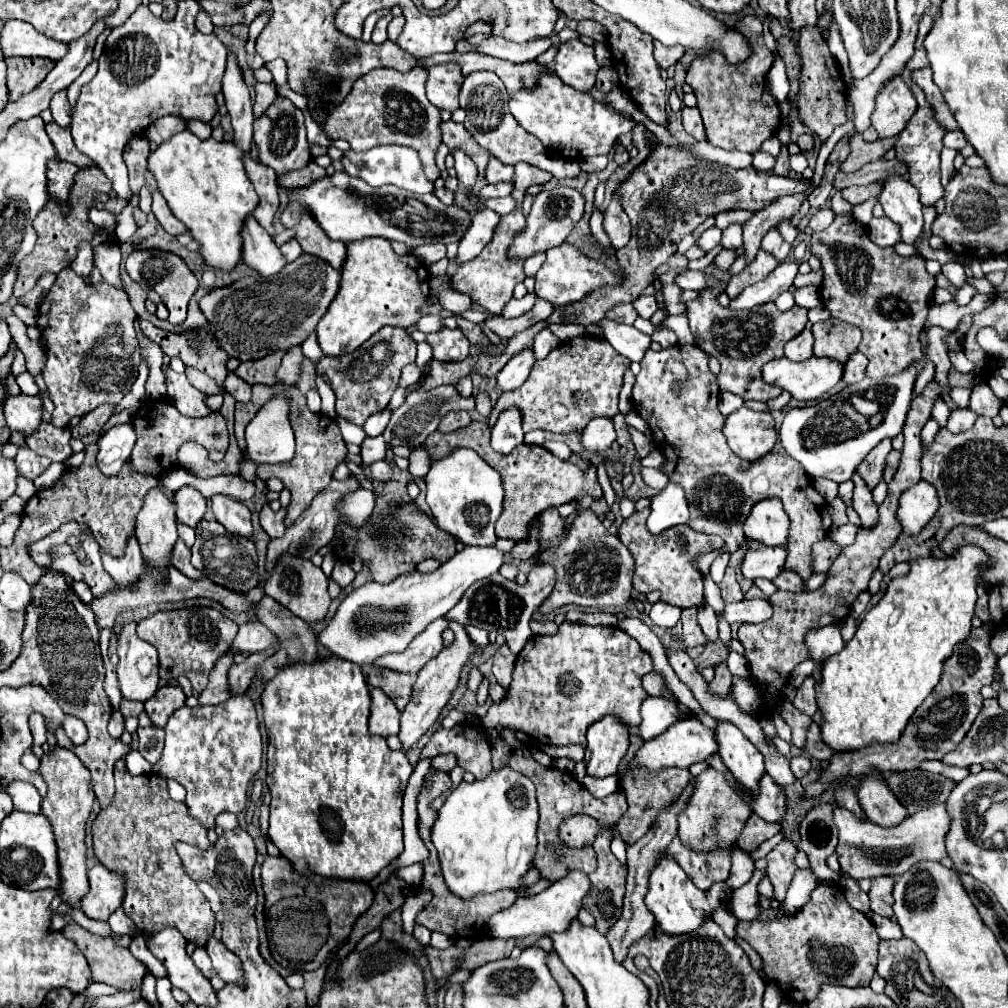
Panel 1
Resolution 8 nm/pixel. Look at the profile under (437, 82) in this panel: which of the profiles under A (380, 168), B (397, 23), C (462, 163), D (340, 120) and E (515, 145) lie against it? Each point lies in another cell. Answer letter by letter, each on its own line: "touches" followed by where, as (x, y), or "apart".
A: apart
B: apart
C: apart
D: touches (426, 94)
E: touches (458, 93)

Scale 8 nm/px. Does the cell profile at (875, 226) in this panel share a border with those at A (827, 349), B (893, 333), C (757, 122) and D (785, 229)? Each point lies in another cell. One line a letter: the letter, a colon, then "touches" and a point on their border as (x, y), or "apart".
A: apart
B: touches (873, 241)
C: apart
D: apart

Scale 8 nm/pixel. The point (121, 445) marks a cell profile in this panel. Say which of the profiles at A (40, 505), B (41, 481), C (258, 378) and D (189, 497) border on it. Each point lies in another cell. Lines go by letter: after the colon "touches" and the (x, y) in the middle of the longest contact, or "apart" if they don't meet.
A: touches (99, 467)
B: apart
C: apart
D: apart

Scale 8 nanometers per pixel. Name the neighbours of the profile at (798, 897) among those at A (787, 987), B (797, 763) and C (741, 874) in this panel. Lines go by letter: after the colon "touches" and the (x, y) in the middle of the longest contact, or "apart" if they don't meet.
A: touches (806, 902)
B: apart
C: apart

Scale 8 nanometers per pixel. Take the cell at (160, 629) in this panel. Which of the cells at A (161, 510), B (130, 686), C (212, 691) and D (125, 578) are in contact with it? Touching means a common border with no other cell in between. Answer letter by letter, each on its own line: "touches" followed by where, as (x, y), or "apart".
A: apart
B: touches (152, 645)
C: touches (210, 672)
D: apart

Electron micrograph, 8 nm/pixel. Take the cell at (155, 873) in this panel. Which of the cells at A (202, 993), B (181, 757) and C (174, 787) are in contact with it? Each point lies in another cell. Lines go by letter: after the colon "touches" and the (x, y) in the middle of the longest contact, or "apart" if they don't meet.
A: touches (172, 927)
B: touches (194, 818)
C: touches (171, 796)

